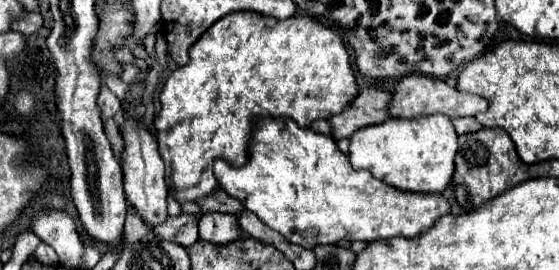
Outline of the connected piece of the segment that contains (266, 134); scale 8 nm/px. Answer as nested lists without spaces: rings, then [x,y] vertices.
[[[258,119],[250,141],[248,161],[242,167],[232,167],[224,161],[214,163],[214,175],[220,187],[244,203],[270,229],[282,233],[290,243],[304,249],[316,245],[332,245],[340,241],[376,241],[392,237],[418,237],[426,233],[442,215],[450,213],[450,203],[442,193],[410,193],[386,185],[370,171],[352,169],[348,157],[338,149],[332,137],[314,133],[308,127],[298,127],[292,119]]]

